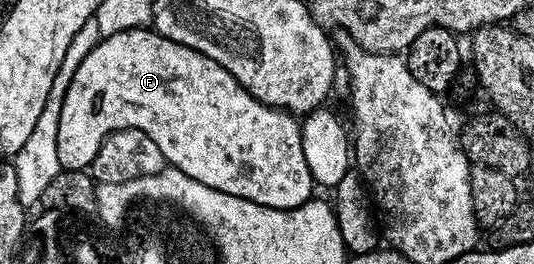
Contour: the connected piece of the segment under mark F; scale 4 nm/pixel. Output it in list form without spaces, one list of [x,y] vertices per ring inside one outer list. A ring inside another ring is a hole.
[[[148,26],[132,27],[106,35],[87,53],[75,69],[66,95],[58,127],[58,165],[62,171],[83,171],[111,133],[139,129],[159,145],[166,164],[178,167],[187,177],[195,177],[211,189],[255,201],[280,211],[290,211],[315,195],[311,171],[303,157],[301,123],[290,112],[260,103],[223,65],[187,45],[179,45]]]

